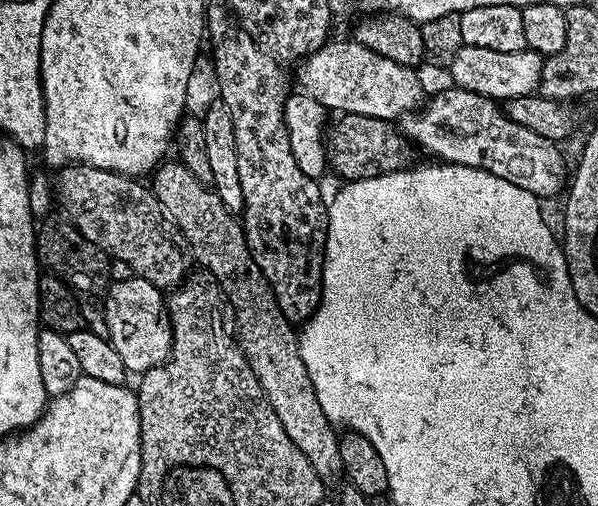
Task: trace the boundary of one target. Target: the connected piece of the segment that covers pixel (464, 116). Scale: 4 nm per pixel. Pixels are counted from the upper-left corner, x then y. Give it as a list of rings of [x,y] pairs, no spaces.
[[[448,89],[433,99],[430,97],[420,109],[404,119],[403,133],[414,147],[422,146],[442,163],[486,170],[503,180],[511,180],[511,184],[527,188],[527,192],[542,200],[548,200],[560,190],[562,193],[567,174],[565,178],[565,158],[558,143],[511,120],[492,98],[466,90]]]

